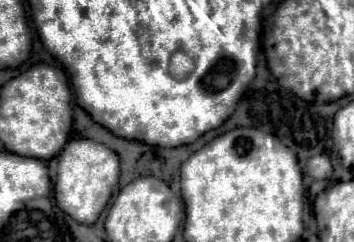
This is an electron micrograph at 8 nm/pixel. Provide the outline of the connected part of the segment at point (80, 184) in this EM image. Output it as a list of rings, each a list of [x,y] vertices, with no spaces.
[[[71,139],[59,155],[55,203],[75,221],[93,225],[103,207],[107,205],[111,193],[117,189],[117,181],[119,181],[119,157],[111,149],[91,139]]]

